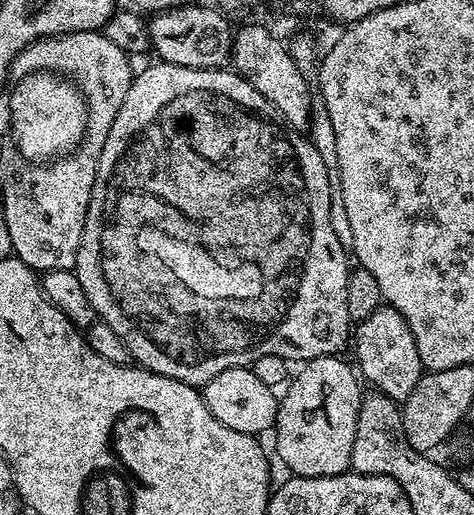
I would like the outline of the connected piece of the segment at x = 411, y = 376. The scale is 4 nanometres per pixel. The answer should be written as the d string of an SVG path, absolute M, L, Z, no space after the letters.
M382 304L378 310L357 323L352 334L352 350L353 346L354 354L358 357L356 366L361 377L367 383L370 381L374 385L371 387L377 393L401 404L417 388L424 367L420 360L420 352L416 352L416 340L412 336L412 328L408 328L408 320L404 320L404 316L396 312L396 308Z

